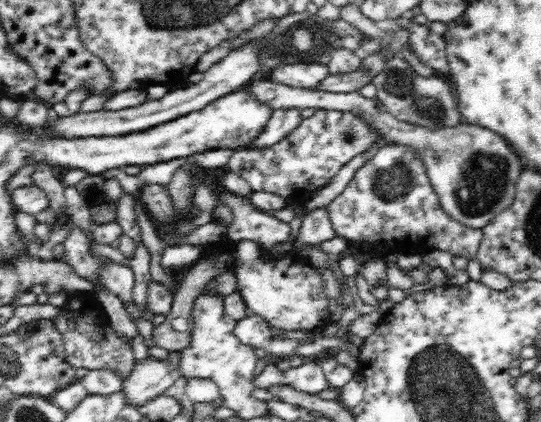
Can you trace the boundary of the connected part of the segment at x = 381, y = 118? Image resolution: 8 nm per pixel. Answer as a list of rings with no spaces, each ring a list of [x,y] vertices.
[[[259,76],[247,83],[243,89],[251,92],[257,101],[267,104],[272,110],[322,107],[360,113],[364,119],[372,123],[375,130],[383,134],[385,145],[409,146],[422,155],[430,182],[440,197],[442,208],[464,226],[484,228],[515,201],[515,189],[521,173],[519,157],[503,143],[501,137],[497,137],[493,131],[484,129],[483,126],[474,126],[466,122],[432,131],[399,121],[387,110],[375,110],[373,98],[365,98],[358,92],[333,93],[327,90],[303,89],[261,79]]]

